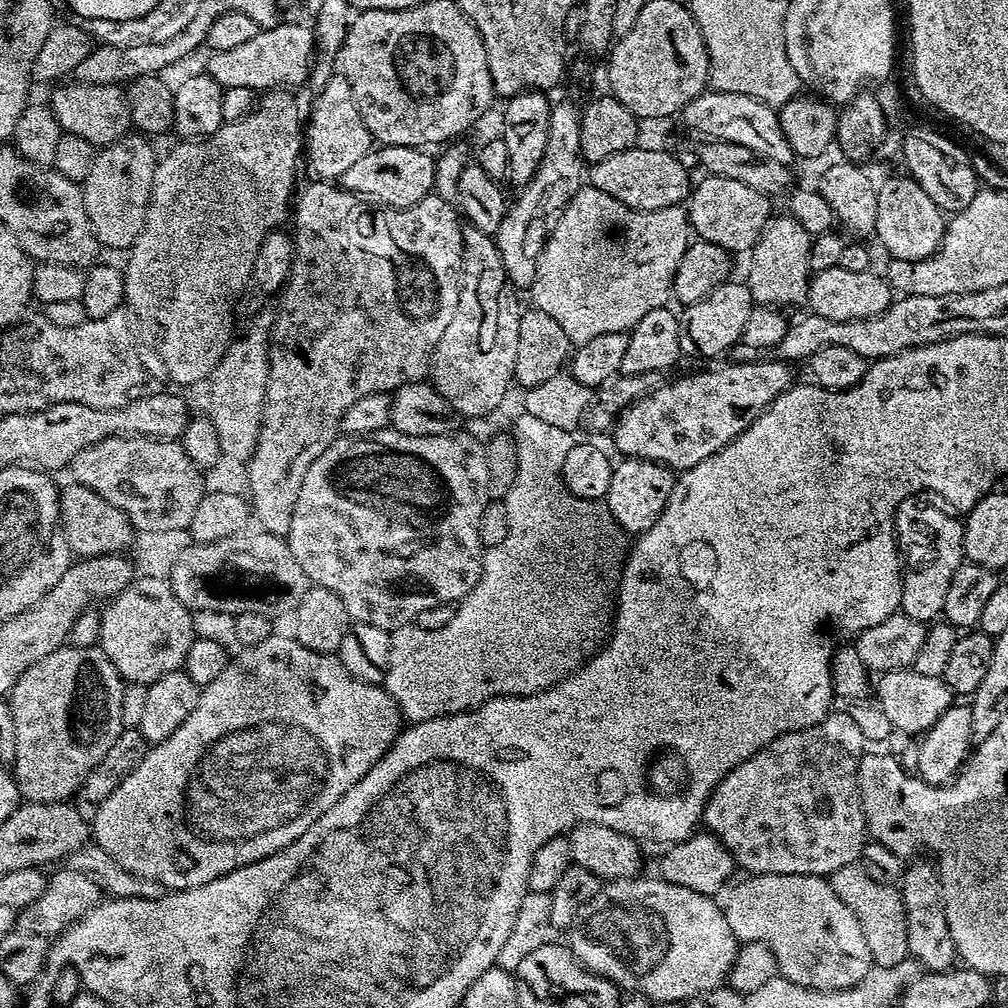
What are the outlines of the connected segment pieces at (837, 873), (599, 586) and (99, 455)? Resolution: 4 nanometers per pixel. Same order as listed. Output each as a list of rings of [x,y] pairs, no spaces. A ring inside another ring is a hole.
[[[856,862],[831,872],[830,883],[834,894],[838,894],[842,902],[846,902],[853,918],[859,924],[871,963],[882,967],[901,965],[908,956],[908,947],[906,946],[906,918],[899,891],[892,884],[874,882]]]
[[[521,411],[519,415],[516,425],[511,425],[510,428],[512,435],[516,437],[516,445],[518,446],[518,474],[514,474],[514,482],[510,486],[510,490],[503,493],[502,496],[508,515],[506,538],[502,538],[502,542],[498,542],[494,546],[485,548],[480,581],[476,583],[472,592],[469,592],[463,600],[455,605],[456,613],[441,628],[423,628],[420,624],[404,624],[401,628],[393,627],[391,629],[390,662],[382,677],[382,684],[396,699],[401,713],[409,721],[427,719],[431,715],[441,713],[444,709],[452,706],[447,706],[447,704],[452,704],[455,700],[470,695],[471,692],[480,692],[483,688],[492,688],[488,690],[496,694],[514,696],[527,695],[530,691],[548,688],[552,684],[556,684],[561,677],[575,672],[589,654],[595,653],[605,637],[609,635],[612,627],[614,597],[626,555],[626,540],[624,544],[626,533],[612,517],[608,507],[601,501],[580,500],[564,484],[560,475],[562,474],[562,458],[566,458],[566,450],[570,443],[570,433],[562,430],[562,426],[552,426],[550,422],[542,422],[542,418],[536,418],[534,414],[529,412]]]
[[[108,435],[76,455],[74,467],[80,475],[77,477],[93,486],[121,488],[137,496],[144,503],[145,510],[152,512],[150,514],[192,513],[206,490],[206,483],[200,477],[201,466],[192,460],[183,443],[179,439],[155,440],[152,436],[118,435]]]

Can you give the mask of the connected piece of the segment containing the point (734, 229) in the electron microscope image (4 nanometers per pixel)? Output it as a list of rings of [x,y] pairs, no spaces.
[[[704,174],[697,184],[695,181],[686,201],[688,223],[699,239],[710,240],[733,254],[747,253],[756,245],[774,215],[768,200],[771,199],[753,184],[740,182],[738,178]]]

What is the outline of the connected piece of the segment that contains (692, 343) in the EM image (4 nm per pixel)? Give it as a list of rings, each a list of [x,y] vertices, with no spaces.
[[[722,283],[714,290],[710,290],[710,294],[698,298],[693,304],[683,305],[679,313],[681,353],[693,352],[696,356],[716,356],[720,352],[720,344],[725,350],[731,350],[741,343],[746,330],[744,320],[750,318],[754,301],[747,283],[732,283]]]

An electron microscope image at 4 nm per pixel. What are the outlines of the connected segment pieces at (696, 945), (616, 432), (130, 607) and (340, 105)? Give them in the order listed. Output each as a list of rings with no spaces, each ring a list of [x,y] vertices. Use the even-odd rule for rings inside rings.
[[[640,874],[637,876],[622,876],[617,880],[610,880],[601,883],[600,889],[592,898],[590,898],[578,910],[573,918],[570,927],[567,929],[567,943],[570,945],[574,955],[580,959],[580,963],[585,968],[597,972],[599,976],[604,976],[609,982],[616,985],[621,990],[633,988],[634,990],[642,990],[642,994],[646,994],[654,1002],[660,1000],[664,1004],[672,1004],[675,1000],[688,1000],[691,996],[699,997],[701,994],[721,987],[728,979],[728,971],[732,969],[732,963],[736,957],[738,941],[736,936],[730,930],[730,922],[724,916],[724,909],[717,901],[710,896],[703,896],[700,892],[690,890],[686,886],[674,886],[670,882],[659,878],[653,878]]]
[[[759,358],[727,363],[721,368],[680,376],[654,389],[649,396],[644,394],[633,400],[616,417],[610,432],[620,454],[654,460],[673,470],[698,466],[698,462],[742,434],[778,394],[794,383],[791,363]]]
[[[164,574],[152,575],[156,576],[137,575],[132,579],[107,601],[108,609],[103,609],[100,617],[98,643],[125,678],[144,678],[147,672],[177,669],[183,665],[194,635],[192,612],[176,597],[173,581]]]
[[[333,74],[330,82],[322,86],[322,90],[315,93],[316,101],[312,104],[312,118],[310,126],[306,128],[310,138],[308,148],[306,144],[306,156],[312,159],[312,164],[317,168],[319,175],[324,178],[340,178],[349,170],[350,166],[362,158],[374,147],[373,129],[369,128],[364,120],[364,114],[360,104],[356,100],[356,94],[352,89],[352,83],[347,75]]]

